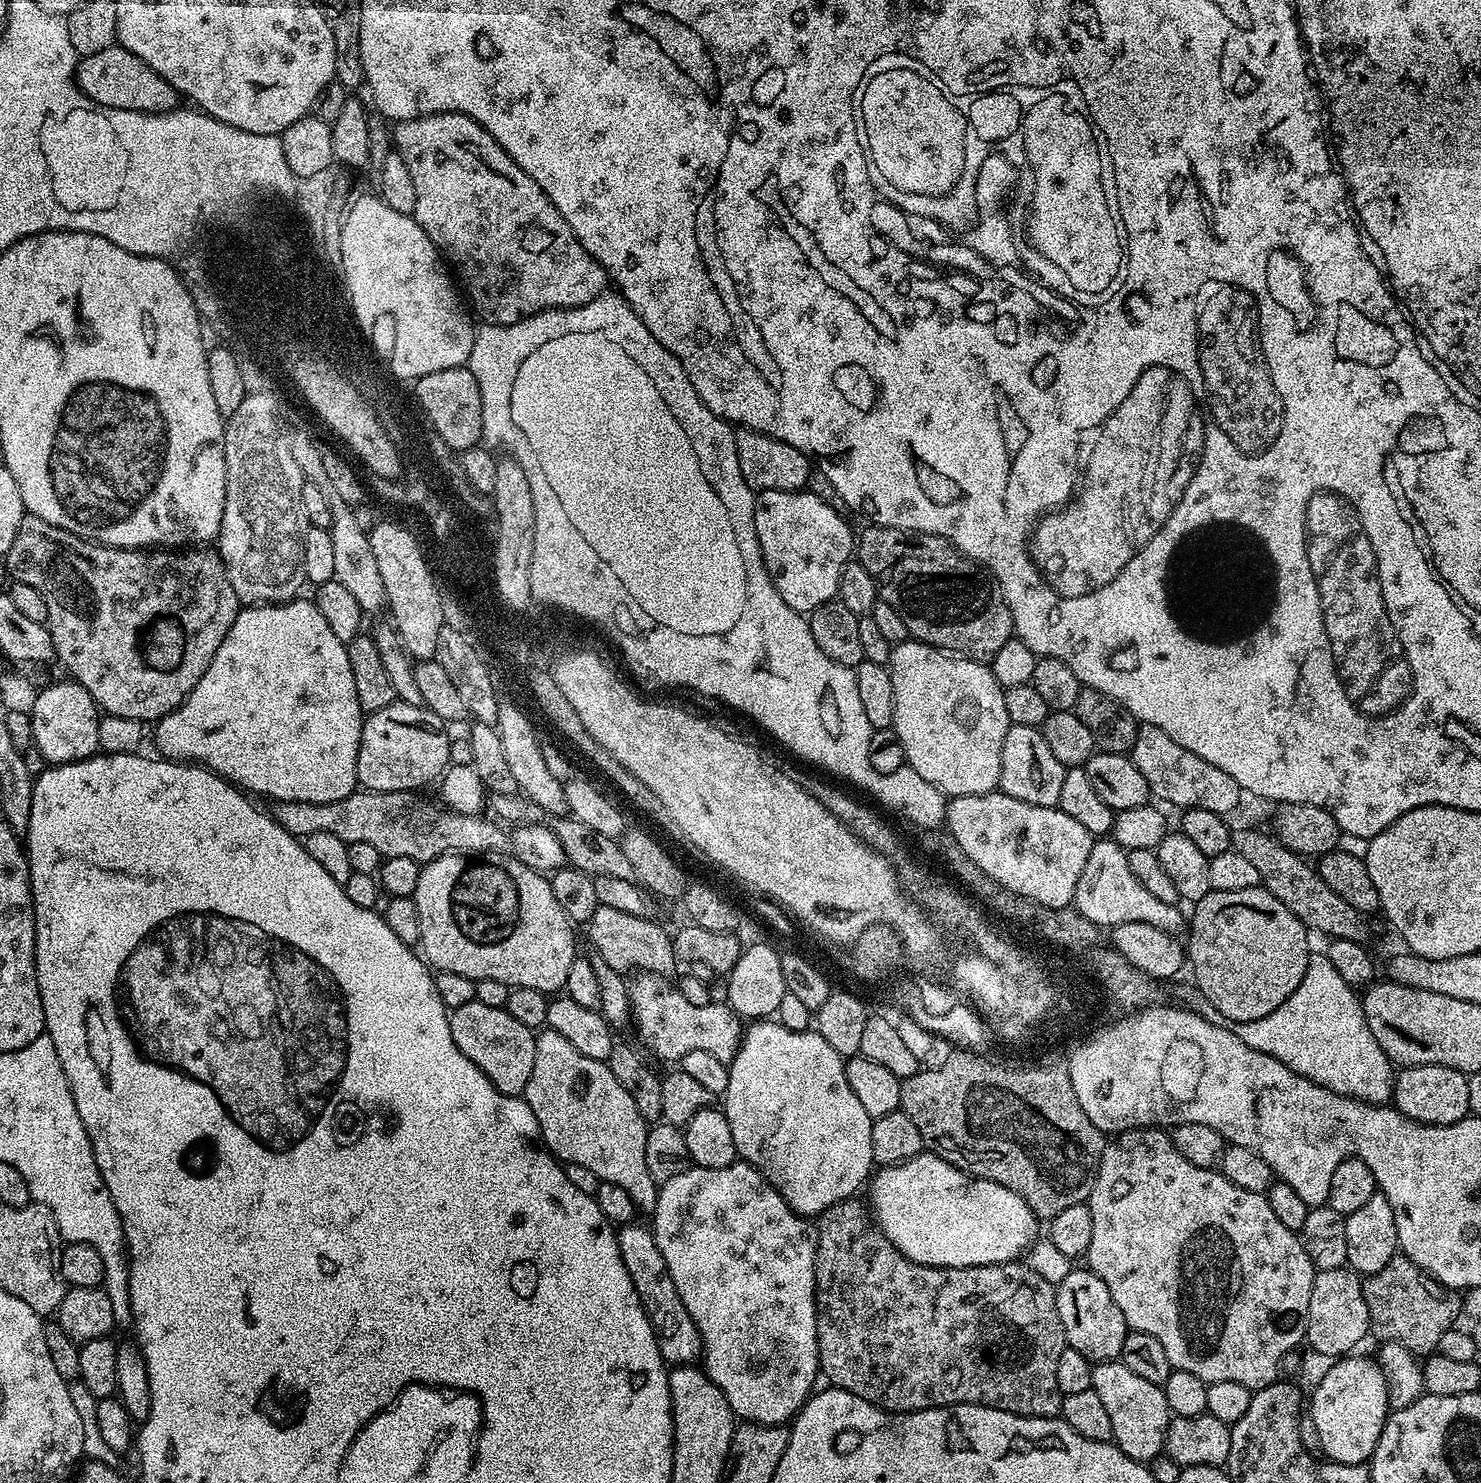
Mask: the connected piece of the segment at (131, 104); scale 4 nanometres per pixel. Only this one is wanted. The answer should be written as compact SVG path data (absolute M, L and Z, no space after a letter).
M113 46L98 54L83 57L76 65L76 87L87 99L114 110L131 112L170 112L177 107L178 93L142 58L130 54L130 50Z

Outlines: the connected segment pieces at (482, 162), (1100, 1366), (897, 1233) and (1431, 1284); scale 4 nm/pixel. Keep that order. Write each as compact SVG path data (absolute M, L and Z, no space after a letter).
M436 112L432 116L417 116L415 120L401 120L394 128L394 148L401 153L410 170L410 182L414 182L414 210L412 216L422 226L424 233L434 242L434 246L440 251L441 257L460 275L459 287L464 287L463 295L468 295L467 303L472 303L471 311L484 319L485 325L489 324L510 324L516 323L525 316L532 316L536 312L546 311L555 308L574 308L588 303L596 296L605 295L610 281L608 273L602 265L578 242L578 238L570 230L570 226L560 217L560 212L551 204L541 188L536 185L534 178L530 178L505 154L504 148L494 137L484 129L481 124L474 122L469 116L460 112Z
M1117 1358L1093 1363L1091 1387L1104 1403L1106 1414L1110 1418L1112 1440L1122 1450L1122 1454L1126 1454L1131 1460L1150 1462L1163 1453L1166 1430L1173 1415L1168 1410L1166 1394L1161 1385L1146 1382L1146 1378L1134 1374L1130 1366Z
M931 1151L879 1170L868 1188L875 1227L914 1262L935 1268L1006 1264L1037 1239L1038 1218L1018 1194L998 1186L998 1182L969 1176Z
M1403 1254L1393 1256L1382 1270L1372 1276L1363 1277L1364 1297L1370 1314L1370 1332L1377 1336L1380 1342L1400 1344L1406 1351L1413 1354L1432 1354L1436 1352L1438 1342L1442 1342L1442 1334L1450 1330L1462 1316L1462 1296L1459 1291L1447 1288L1424 1269L1419 1268L1413 1260Z

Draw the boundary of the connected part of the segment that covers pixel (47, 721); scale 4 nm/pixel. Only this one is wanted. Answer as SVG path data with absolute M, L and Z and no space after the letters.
M71 678L41 687L34 698L32 742L49 765L73 764L100 752L98 726L102 715L96 700Z

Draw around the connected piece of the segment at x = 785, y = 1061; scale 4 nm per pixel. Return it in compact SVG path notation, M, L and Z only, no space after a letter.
M757 1019L743 1029L740 1046L736 1049L736 1056L732 1059L731 1064L727 1065L728 1085L725 1086L722 1093L722 1099L724 1099L722 1111L726 1122L730 1124L730 1135L734 1138L737 1157L743 1163L750 1164L756 1168L764 1176L765 1180L772 1185L772 1189L791 1206L792 1211L805 1218L816 1218L830 1206L853 1197L850 1195L855 1192L856 1186L864 1178L866 1180L869 1177L870 1171L868 1172L868 1170L871 1166L874 1166L872 1143L870 1142L873 1117L869 1116L866 1106L862 1106L862 1102L858 1102L858 1098L850 1090L850 1086L844 1077L842 1057L832 1049L830 1042L826 1042L826 1038L822 1038L814 1030L795 1032L775 1019L772 1019L773 1021L768 1019Z

